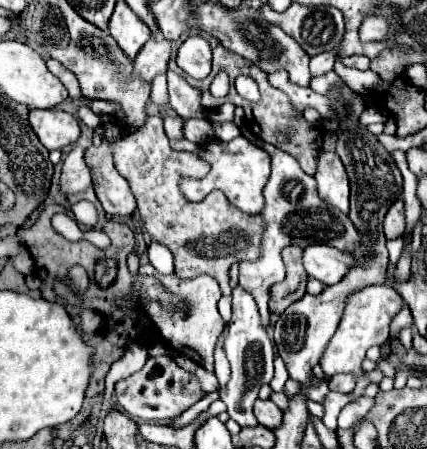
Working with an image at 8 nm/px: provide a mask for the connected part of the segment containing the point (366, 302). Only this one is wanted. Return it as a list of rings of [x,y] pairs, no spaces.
[[[369,284],[369,286],[349,294],[347,302],[345,302],[343,318],[341,318],[341,322],[339,322],[331,342],[327,344],[327,348],[321,356],[321,362],[319,362],[325,376],[329,376],[329,378],[335,374],[357,376],[357,386],[353,392],[361,390],[361,392],[357,392],[357,398],[363,396],[365,388],[369,386],[367,372],[361,368],[361,362],[365,360],[365,352],[371,346],[381,346],[389,338],[389,324],[401,308],[403,308],[403,298],[387,284]]]

